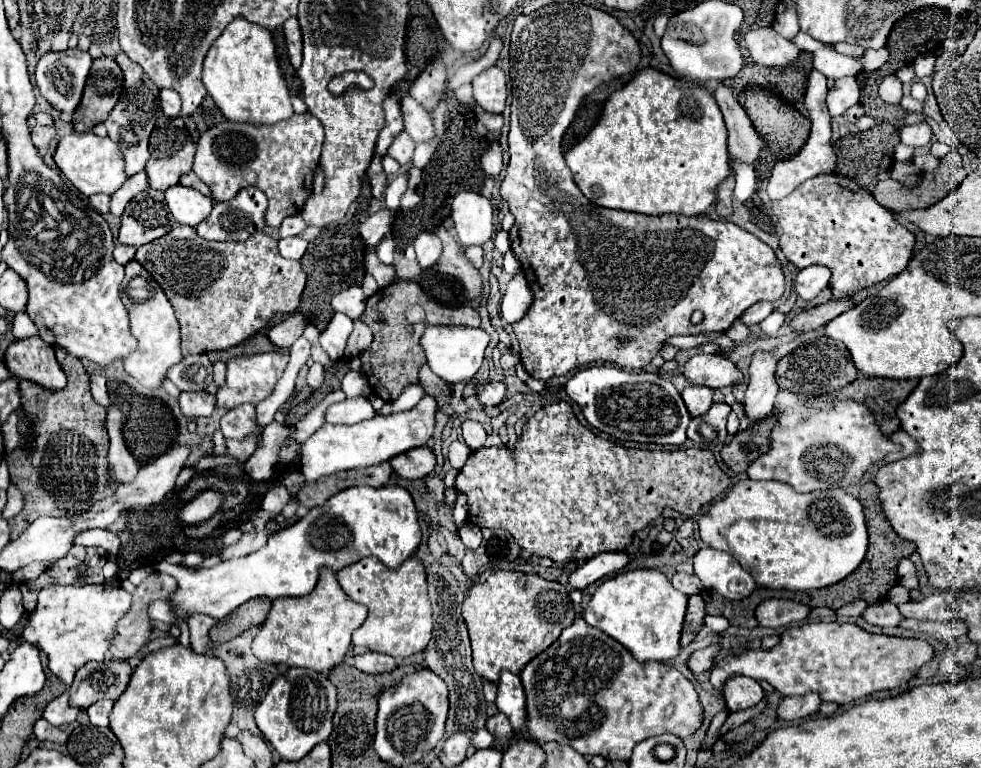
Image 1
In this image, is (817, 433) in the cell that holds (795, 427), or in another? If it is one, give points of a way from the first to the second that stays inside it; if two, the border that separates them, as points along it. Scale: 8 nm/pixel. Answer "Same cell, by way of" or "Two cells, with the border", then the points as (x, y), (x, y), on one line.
Same cell, by way of (806, 430)

